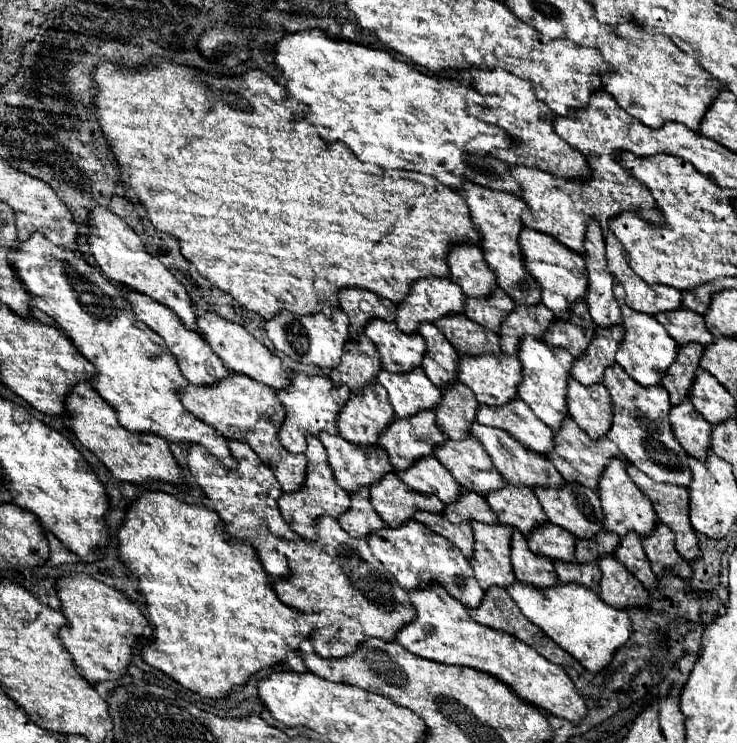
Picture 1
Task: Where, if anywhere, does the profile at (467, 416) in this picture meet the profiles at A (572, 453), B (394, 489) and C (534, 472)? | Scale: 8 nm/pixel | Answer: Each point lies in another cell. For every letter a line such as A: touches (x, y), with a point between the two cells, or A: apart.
A: apart
B: apart
C: touches (470, 426)

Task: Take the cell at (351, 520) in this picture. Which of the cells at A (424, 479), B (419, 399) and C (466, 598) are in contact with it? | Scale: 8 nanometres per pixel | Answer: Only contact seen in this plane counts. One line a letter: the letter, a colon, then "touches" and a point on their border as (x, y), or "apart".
A: apart
B: apart
C: touches (374, 530)

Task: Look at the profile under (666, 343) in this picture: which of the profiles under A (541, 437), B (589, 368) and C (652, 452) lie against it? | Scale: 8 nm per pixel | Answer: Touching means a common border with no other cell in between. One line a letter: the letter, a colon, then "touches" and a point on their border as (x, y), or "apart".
A: apart
B: touches (618, 343)
C: touches (632, 377)

